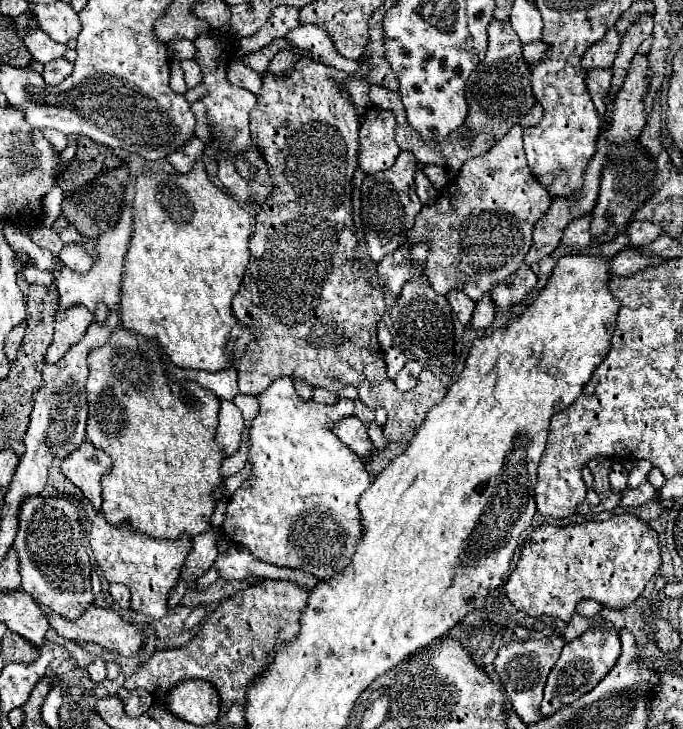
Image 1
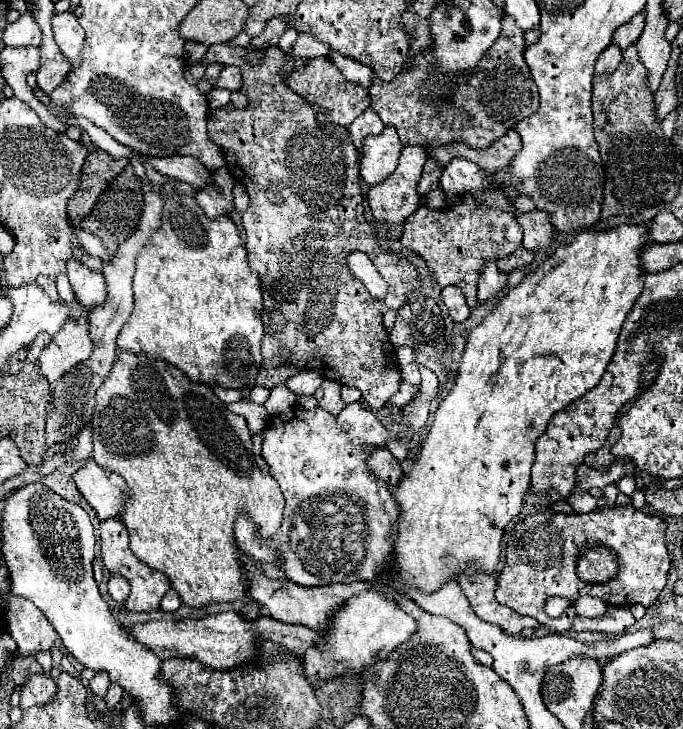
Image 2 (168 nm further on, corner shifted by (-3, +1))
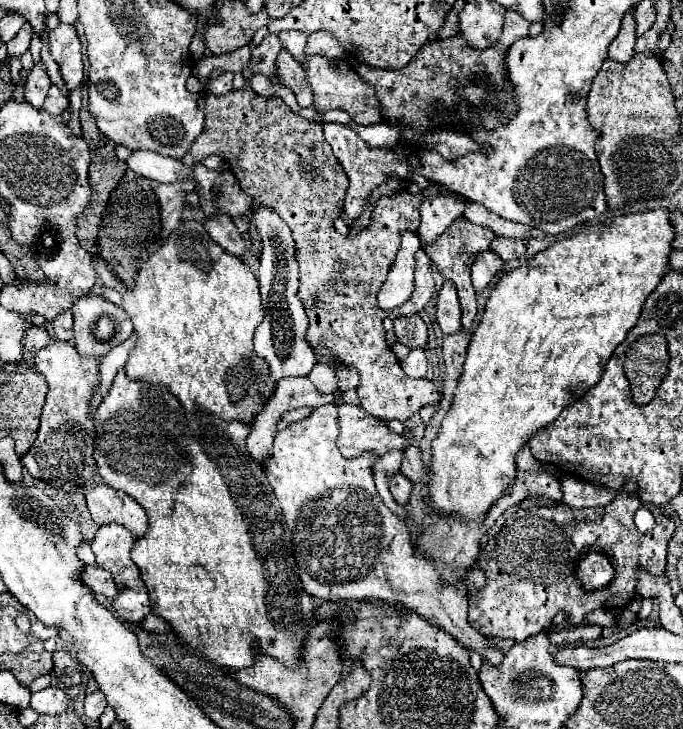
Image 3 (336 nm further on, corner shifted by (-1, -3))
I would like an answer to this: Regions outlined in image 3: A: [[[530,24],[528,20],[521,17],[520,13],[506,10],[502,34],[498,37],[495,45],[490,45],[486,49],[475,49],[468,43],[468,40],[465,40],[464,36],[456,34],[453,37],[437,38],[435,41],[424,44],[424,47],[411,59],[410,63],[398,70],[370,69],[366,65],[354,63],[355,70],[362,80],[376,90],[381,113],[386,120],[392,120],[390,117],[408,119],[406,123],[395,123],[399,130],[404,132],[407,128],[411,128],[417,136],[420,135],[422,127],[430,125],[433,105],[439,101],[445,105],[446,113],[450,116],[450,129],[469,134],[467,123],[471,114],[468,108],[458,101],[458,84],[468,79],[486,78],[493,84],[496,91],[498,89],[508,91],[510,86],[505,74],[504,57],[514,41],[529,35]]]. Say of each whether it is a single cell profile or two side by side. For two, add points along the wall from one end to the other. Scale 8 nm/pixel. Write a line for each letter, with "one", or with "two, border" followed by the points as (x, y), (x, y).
A: one

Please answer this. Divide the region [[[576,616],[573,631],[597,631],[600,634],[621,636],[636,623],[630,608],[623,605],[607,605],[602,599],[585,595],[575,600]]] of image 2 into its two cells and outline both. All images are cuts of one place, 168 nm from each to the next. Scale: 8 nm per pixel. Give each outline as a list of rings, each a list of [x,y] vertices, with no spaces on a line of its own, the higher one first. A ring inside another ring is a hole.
[[[588,595],[579,597],[578,600],[575,600],[573,605],[576,608],[576,615],[584,617],[602,616],[608,607],[607,603],[602,601],[602,599]]]
[[[608,605],[602,616],[584,617],[575,616],[572,624],[573,631],[597,631],[600,634],[621,636],[636,623],[630,608],[623,605]]]

